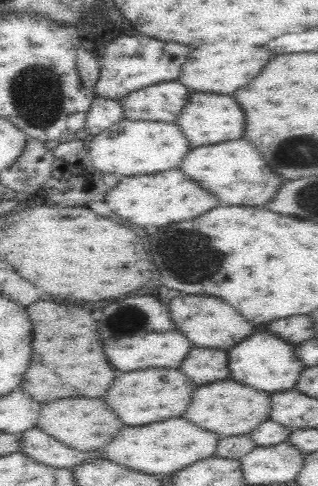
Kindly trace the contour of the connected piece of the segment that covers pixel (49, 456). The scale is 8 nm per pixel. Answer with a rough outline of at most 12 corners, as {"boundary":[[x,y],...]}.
{"boundary":[[26,430],[18,451],[52,468],[72,468],[100,452],[82,454],[58,440]]}

